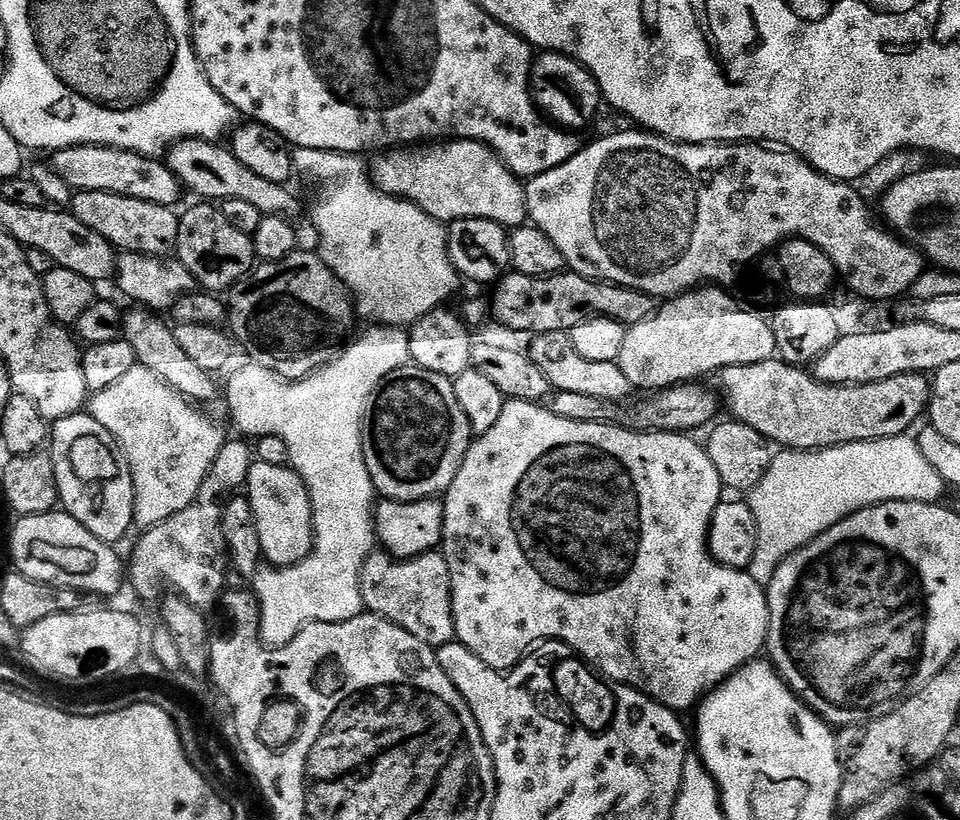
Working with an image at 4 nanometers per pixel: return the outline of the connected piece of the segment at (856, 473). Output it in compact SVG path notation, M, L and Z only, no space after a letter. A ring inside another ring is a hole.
M908 434L811 452L777 451L762 482L750 493L760 539L752 559L752 577L762 585L771 585L783 560L787 561L799 548L830 530L830 526L863 508L886 502L936 504L944 498L944 492L942 474L926 462L915 439Z

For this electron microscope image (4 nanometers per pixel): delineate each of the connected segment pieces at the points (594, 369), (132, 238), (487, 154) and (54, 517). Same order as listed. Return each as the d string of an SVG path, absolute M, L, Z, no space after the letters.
M542 332L531 337L530 355L538 370L546 374L549 385L556 392L570 390L574 394L590 394L590 398L602 398L613 402L625 402L634 395L632 383L622 374L617 362L589 362L574 350L571 335L566 332Z
M76 192L70 211L90 230L102 234L120 252L137 252L143 256L162 256L173 251L178 234L179 215L169 205L142 202L138 198L113 192Z
M451 139L427 146L401 146L373 160L376 161L370 164L370 179L385 196L408 200L435 220L486 218L509 230L528 220L528 197L521 177L514 175L485 144Z
M53 510L46 514L38 514L37 516L21 516L15 521L17 524L12 528L12 560L15 571L20 572L26 578L37 580L43 584L52 584L56 588L72 588L75 592L87 594L93 592L96 596L120 596L122 589L126 584L126 564L125 561L120 561L120 556L116 553L117 549L113 545L102 542L98 538L94 538L94 534L90 534L90 530L86 530L86 526L82 526L82 522L75 520L69 512L63 510Z

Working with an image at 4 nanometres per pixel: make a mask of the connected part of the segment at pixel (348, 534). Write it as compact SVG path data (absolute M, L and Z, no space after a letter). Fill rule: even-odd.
M372 326L367 330L360 337L357 335L337 360L329 359L324 367L301 380L282 380L274 370L251 362L245 363L245 368L238 369L228 380L228 408L240 431L237 433L244 438L282 438L290 446L290 467L303 478L312 503L312 553L291 568L261 567L254 580L259 600L260 638L269 648L286 647L309 624L346 622L365 611L360 579L366 558L378 544L374 515L378 493L362 454L362 414L366 410L366 398L378 390L378 382L386 374L394 374L394 370L409 367L412 359L405 329Z

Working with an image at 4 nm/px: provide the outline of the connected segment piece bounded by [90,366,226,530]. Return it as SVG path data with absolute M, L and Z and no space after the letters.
M139 366L118 378L114 386L106 386L106 390L91 397L92 417L101 423L107 435L122 449L126 468L132 472L136 495L135 523L141 529L156 527L168 518L173 518L179 511L186 511L194 503L210 466L214 466L214 458L218 458L218 450L224 445L226 436L220 433L219 426L204 412L207 411L201 410L193 401L159 380L153 372Z

